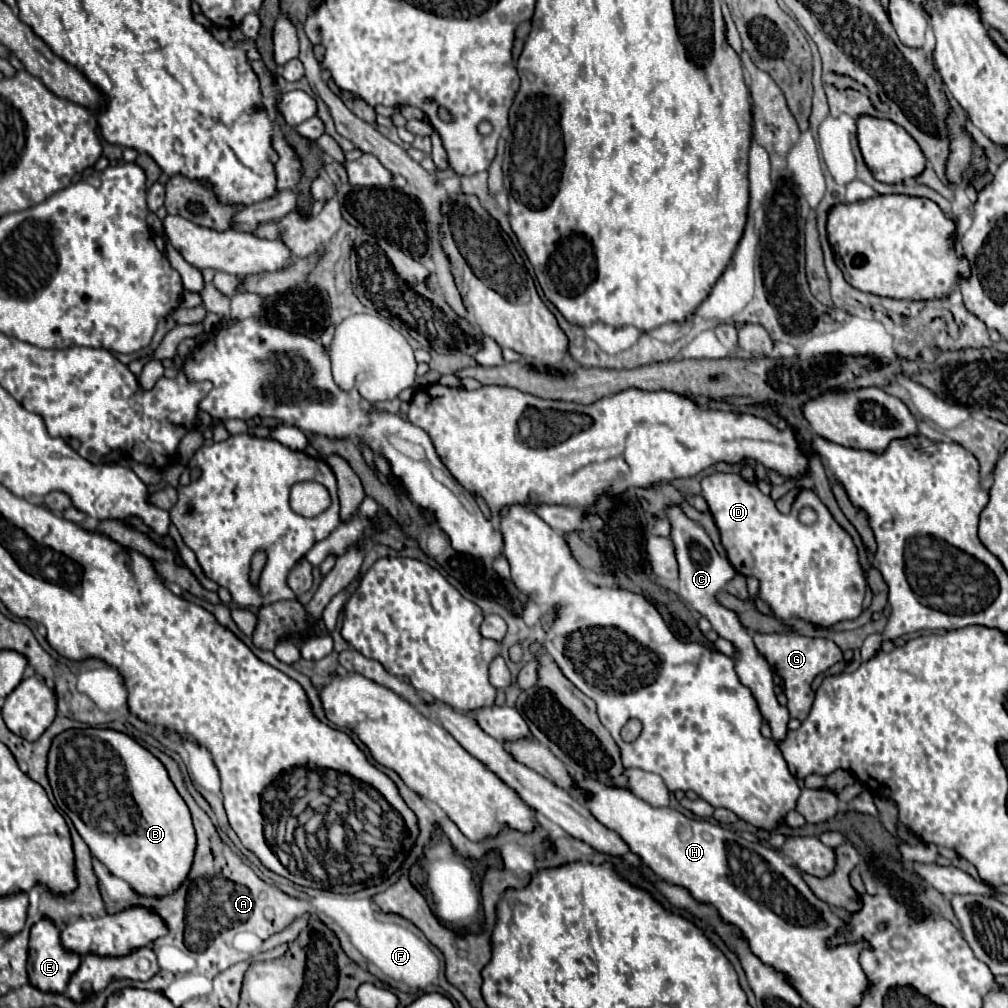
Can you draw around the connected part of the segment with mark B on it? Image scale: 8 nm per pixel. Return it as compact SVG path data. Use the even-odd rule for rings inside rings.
M109 728L67 730L51 744L47 776L57 806L67 812L91 854L105 864L113 876L123 878L137 894L149 898L163 898L181 888L193 866L197 846L195 828L187 804L167 778L167 770L163 770L163 764L149 750L127 734Z

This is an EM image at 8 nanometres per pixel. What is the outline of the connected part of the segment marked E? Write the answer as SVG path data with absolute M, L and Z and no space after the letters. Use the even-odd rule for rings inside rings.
M43 918L31 928L31 938L29 938L29 958L27 958L27 978L29 984L43 990L43 992L53 992L53 994L63 994L67 988L69 978L73 972L79 968L81 958L77 954L69 954L63 950L61 940L59 940L59 928Z

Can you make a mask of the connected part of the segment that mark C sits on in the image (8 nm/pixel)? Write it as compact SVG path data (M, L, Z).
M673 506L667 510L667 518L673 526L673 532L671 532L671 540L675 542L675 550L677 550L677 562L679 562L679 598L683 602L687 602L697 614L705 616L713 630L729 640L735 648L735 670L741 678L741 682L745 686L751 686L751 692L755 694L757 702L759 702L759 710L763 714L763 718L769 722L771 726L771 732L773 732L773 740L779 740L783 738L783 734L787 732L787 722L789 722L789 714L783 706L779 706L775 694L773 694L773 670L769 666L769 662L765 660L765 656L755 648L753 644L753 638L751 638L751 632L741 624L737 612L721 606L717 602L717 594L725 588L725 584L735 576L735 570L733 566L729 564L729 560L721 560L719 552L715 550L711 538L707 536L707 532L697 524L693 522L691 518L687 518L683 514L683 510L679 506Z

